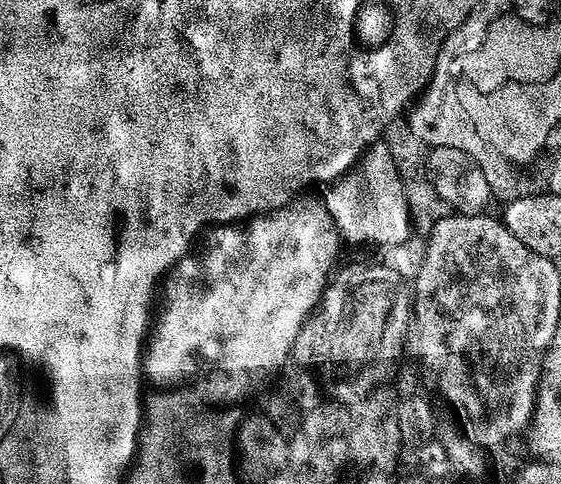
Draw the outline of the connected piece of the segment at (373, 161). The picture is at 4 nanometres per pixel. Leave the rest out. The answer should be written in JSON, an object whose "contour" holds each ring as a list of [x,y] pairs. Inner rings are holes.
{"contour":[[[370,148],[364,154],[365,174],[361,177],[361,194],[350,205],[333,213],[333,224],[342,242],[350,241],[353,245],[401,245],[411,234],[403,174],[391,159],[388,148],[377,148]]]}

